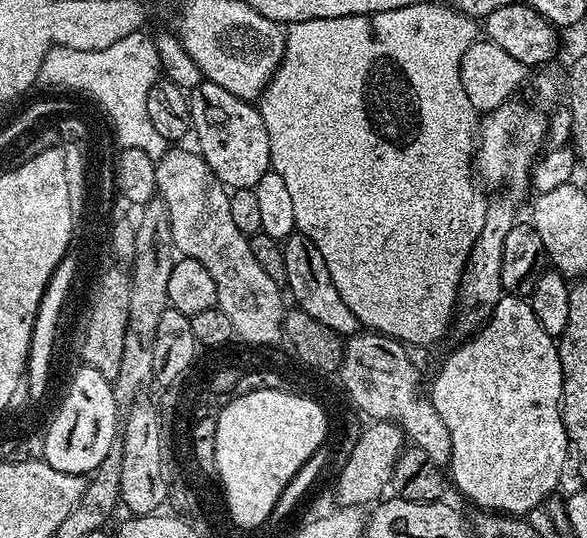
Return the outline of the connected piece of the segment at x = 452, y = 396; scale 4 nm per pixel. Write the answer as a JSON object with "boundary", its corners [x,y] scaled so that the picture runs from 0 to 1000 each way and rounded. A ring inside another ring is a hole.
{"boundary":[[[860,548],[852,554],[848,571],[831,587],[830,597],[802,621],[790,636],[765,660],[756,671],[756,680],[743,693],[736,708],[736,730],[733,743],[753,781],[767,801],[768,829],[772,831],[767,874],[767,894],[777,900],[777,909],[797,931],[806,931],[818,950],[836,950],[840,955],[899,957],[905,946],[925,941],[935,929],[934,922],[954,901],[961,887],[961,862],[971,857],[971,822],[968,803],[961,792],[961,781],[954,770],[954,743],[961,725],[961,699],[957,697],[957,675],[949,636],[930,615],[923,615],[923,600],[910,586],[905,565],[891,550]]]}

